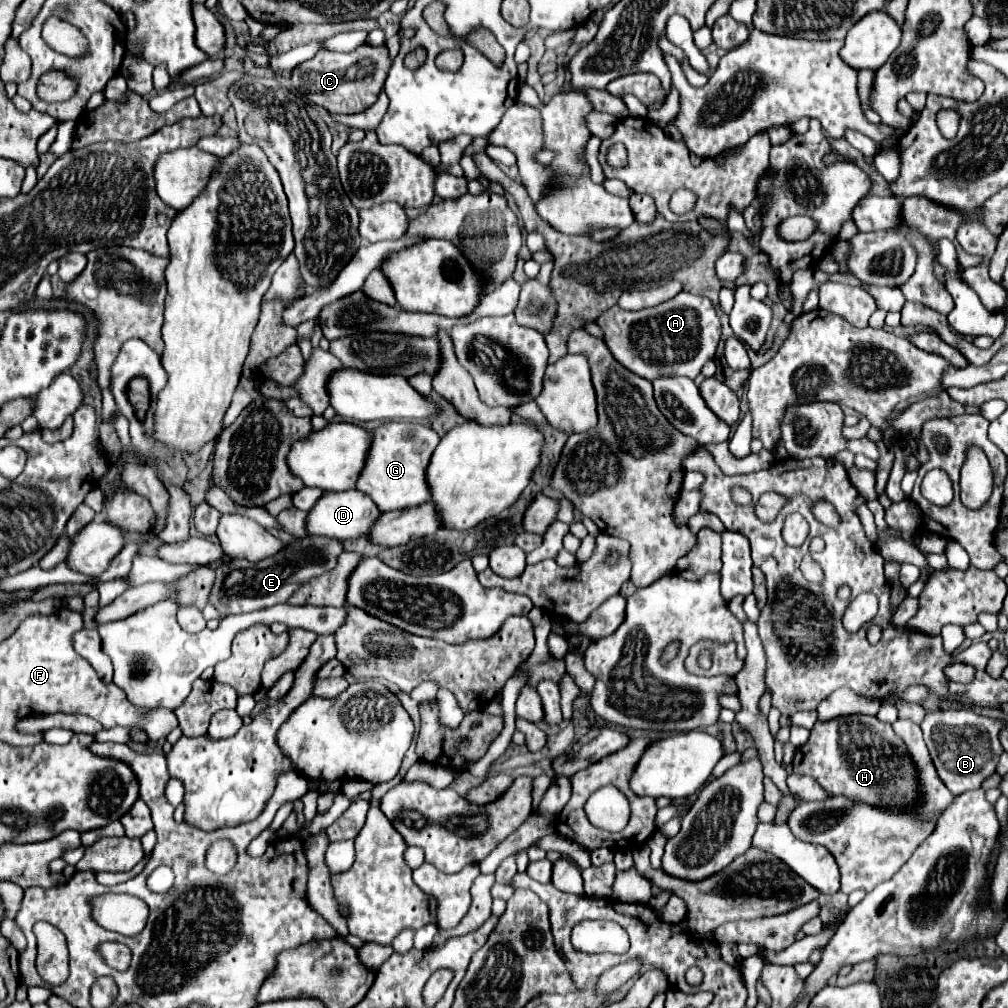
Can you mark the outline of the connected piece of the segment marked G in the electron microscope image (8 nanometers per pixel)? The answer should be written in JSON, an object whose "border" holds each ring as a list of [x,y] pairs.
{"border":[[[387,422],[373,432],[373,444],[367,464],[357,480],[357,490],[369,494],[381,512],[401,510],[429,502],[427,466],[429,458],[439,444],[439,436],[433,428],[415,422]]]}

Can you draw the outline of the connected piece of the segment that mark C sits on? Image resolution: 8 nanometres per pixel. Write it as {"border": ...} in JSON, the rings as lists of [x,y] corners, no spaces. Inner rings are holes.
{"border":[[[361,44],[353,52],[319,52],[291,70],[291,84],[329,114],[357,114],[377,102],[391,62],[387,46]]]}

